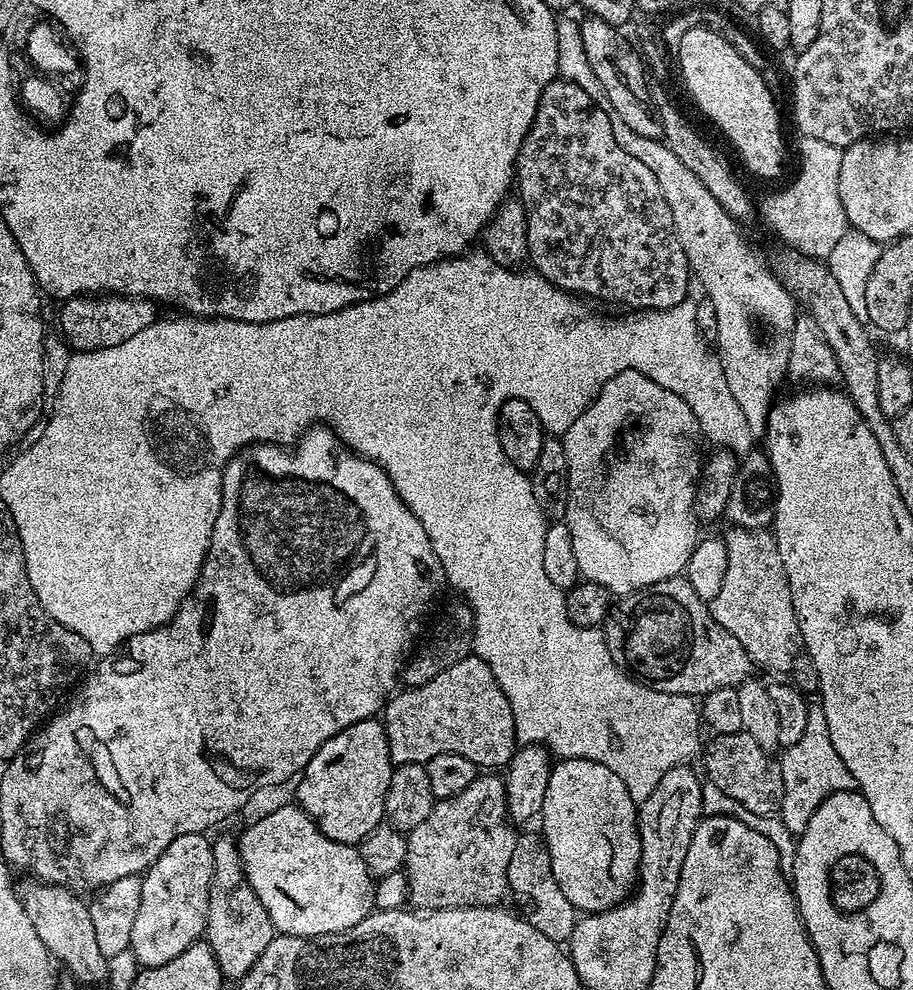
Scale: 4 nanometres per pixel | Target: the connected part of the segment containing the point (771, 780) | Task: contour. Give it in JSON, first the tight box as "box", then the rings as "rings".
{"box":[704,730,784,817],"rings":[[[743,730],[734,734],[713,735],[711,739],[704,752],[704,768],[708,771],[709,780],[707,783],[712,783],[734,803],[741,804],[749,812],[749,817],[775,817],[782,806],[784,793],[779,759],[773,753],[762,750],[762,746],[758,746],[758,742],[754,742],[754,738],[750,738],[750,734]]]}

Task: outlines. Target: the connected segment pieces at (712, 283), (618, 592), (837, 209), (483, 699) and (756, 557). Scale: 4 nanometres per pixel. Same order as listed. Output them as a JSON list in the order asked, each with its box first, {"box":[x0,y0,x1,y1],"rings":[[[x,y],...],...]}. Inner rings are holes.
[{"box":[556,14,798,438],"rings":[[[568,14],[561,15],[556,22],[556,29],[558,30],[558,73],[563,79],[574,82],[574,86],[582,86],[582,90],[586,90],[586,94],[590,94],[590,98],[594,98],[594,102],[598,102],[598,106],[602,106],[602,110],[609,112],[608,117],[612,123],[614,134],[618,138],[618,146],[622,146],[622,150],[634,154],[634,158],[638,158],[638,162],[644,163],[654,173],[654,178],[658,178],[658,186],[662,186],[662,194],[670,206],[670,214],[674,214],[676,237],[678,242],[682,242],[682,246],[688,255],[689,269],[694,273],[695,279],[697,276],[704,283],[704,288],[708,291],[705,292],[706,298],[714,306],[714,314],[718,318],[718,334],[714,337],[714,351],[720,360],[726,386],[729,387],[734,402],[738,404],[738,408],[745,415],[752,436],[754,438],[763,437],[767,433],[769,410],[771,410],[776,400],[774,394],[781,384],[785,383],[787,372],[786,364],[781,361],[779,364],[776,361],[775,354],[770,349],[763,348],[760,345],[760,340],[756,337],[756,328],[752,325],[752,316],[757,316],[758,319],[773,324],[780,332],[791,333],[795,329],[798,315],[796,299],[782,286],[782,282],[772,271],[769,261],[767,259],[763,260],[744,241],[744,236],[740,233],[741,225],[722,207],[718,202],[718,198],[714,198],[714,194],[710,194],[710,190],[706,190],[706,186],[702,186],[698,174],[692,173],[674,155],[674,150],[670,150],[664,145],[663,139],[651,140],[634,134],[634,130],[630,130],[630,126],[626,126],[626,122],[622,122],[622,118],[618,118],[618,114],[612,111],[610,98],[606,98],[598,78],[594,78],[594,70],[590,70],[590,61],[587,60],[586,49],[582,46],[580,20],[576,18],[571,20],[570,17],[571,15]]]},{"box":[562,368,702,598],"rings":[[[629,368],[622,374],[614,374],[614,378],[606,381],[600,388],[600,393],[590,402],[588,409],[574,422],[574,426],[562,433],[568,463],[568,505],[564,520],[570,530],[574,555],[577,558],[577,570],[587,583],[606,586],[606,590],[612,593],[613,597],[623,598],[654,586],[666,578],[679,576],[687,569],[690,554],[694,554],[696,545],[702,539],[702,524],[696,518],[696,484],[700,481],[702,467],[700,444],[696,441],[696,436],[700,435],[700,423],[694,410],[690,410],[690,406],[686,406],[686,402],[678,398],[678,394],[666,390],[664,386],[658,386],[658,382],[646,378],[646,374]]]},{"box":[758,136,850,258],"rings":[[[800,136],[800,173],[796,181],[785,192],[776,192],[764,200],[764,205],[759,205],[758,212],[764,215],[764,220],[785,240],[789,249],[795,250],[802,256],[813,258],[827,258],[830,250],[834,250],[838,238],[850,231],[846,218],[846,210],[842,210],[842,198],[838,198],[838,170],[842,170],[842,154],[844,149],[830,146],[830,142],[821,142],[819,138]]]},{"box":[382,654,518,770],"rings":[[[470,654],[442,670],[442,674],[430,678],[430,682],[417,688],[405,687],[403,691],[397,691],[382,709],[382,723],[393,765],[425,765],[430,758],[438,758],[438,754],[462,754],[462,758],[470,758],[470,762],[484,770],[500,770],[510,764],[518,749],[514,710],[510,710],[506,694],[502,686],[498,686],[498,678],[494,678],[490,666],[486,666],[479,656]]]},{"box":[710,528,802,674],"rings":[[[759,528],[727,529],[728,536],[723,537],[728,548],[728,561],[726,562],[726,579],[722,581],[722,590],[718,590],[718,598],[710,602],[712,617],[720,623],[738,642],[742,642],[742,650],[752,660],[753,665],[769,668],[772,672],[788,674],[794,658],[802,652],[802,630],[798,626],[796,603],[790,594],[790,582],[786,574],[786,566],[782,566],[782,554],[778,554],[776,537],[771,531]]]}]

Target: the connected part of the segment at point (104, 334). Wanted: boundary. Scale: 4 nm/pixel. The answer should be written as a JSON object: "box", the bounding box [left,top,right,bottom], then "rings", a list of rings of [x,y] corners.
{"box":[58,294,158,352],"rings":[[[93,294],[75,296],[63,301],[60,308],[60,327],[58,332],[65,343],[78,352],[102,350],[106,346],[118,346],[134,334],[142,334],[146,326],[158,319],[158,308],[153,301],[143,296],[118,296],[115,294]]]}

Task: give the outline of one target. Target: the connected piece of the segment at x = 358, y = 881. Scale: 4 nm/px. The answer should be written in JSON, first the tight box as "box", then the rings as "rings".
{"box":[238,802,374,936],"rings":[[[289,802],[289,804],[282,805],[281,808],[274,809],[273,812],[266,813],[265,816],[258,817],[241,836],[238,836],[238,843],[240,845],[244,876],[250,882],[254,894],[258,894],[258,902],[262,902],[262,906],[266,906],[266,910],[270,914],[272,927],[277,933],[286,936],[325,936],[326,934],[341,932],[342,930],[350,930],[350,926],[358,926],[358,922],[362,922],[362,918],[366,918],[373,912],[374,877],[368,872],[366,863],[362,860],[359,847],[350,844],[339,844],[330,838],[326,838],[326,834],[322,834],[322,830],[318,830],[315,822],[295,803]]]}

